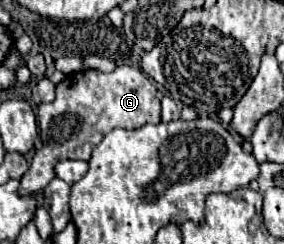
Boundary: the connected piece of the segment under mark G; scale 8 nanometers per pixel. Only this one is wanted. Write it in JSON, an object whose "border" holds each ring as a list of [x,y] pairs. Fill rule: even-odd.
{"border":[[[119,66],[111,74],[83,70],[65,76],[65,80],[57,84],[57,98],[49,104],[41,104],[37,118],[43,148],[35,152],[27,174],[21,178],[19,194],[41,192],[55,178],[53,168],[59,160],[89,161],[93,148],[111,128],[135,130],[147,122],[157,124],[161,120],[161,104],[155,86],[137,68]]]}

